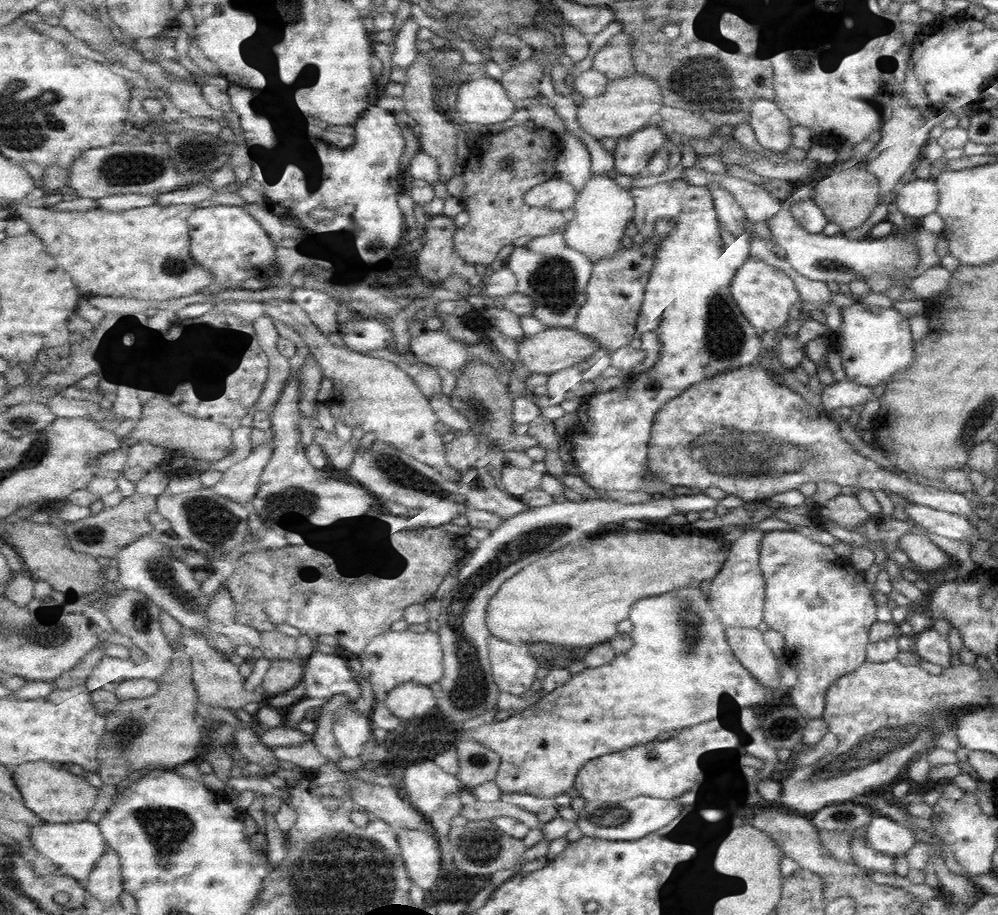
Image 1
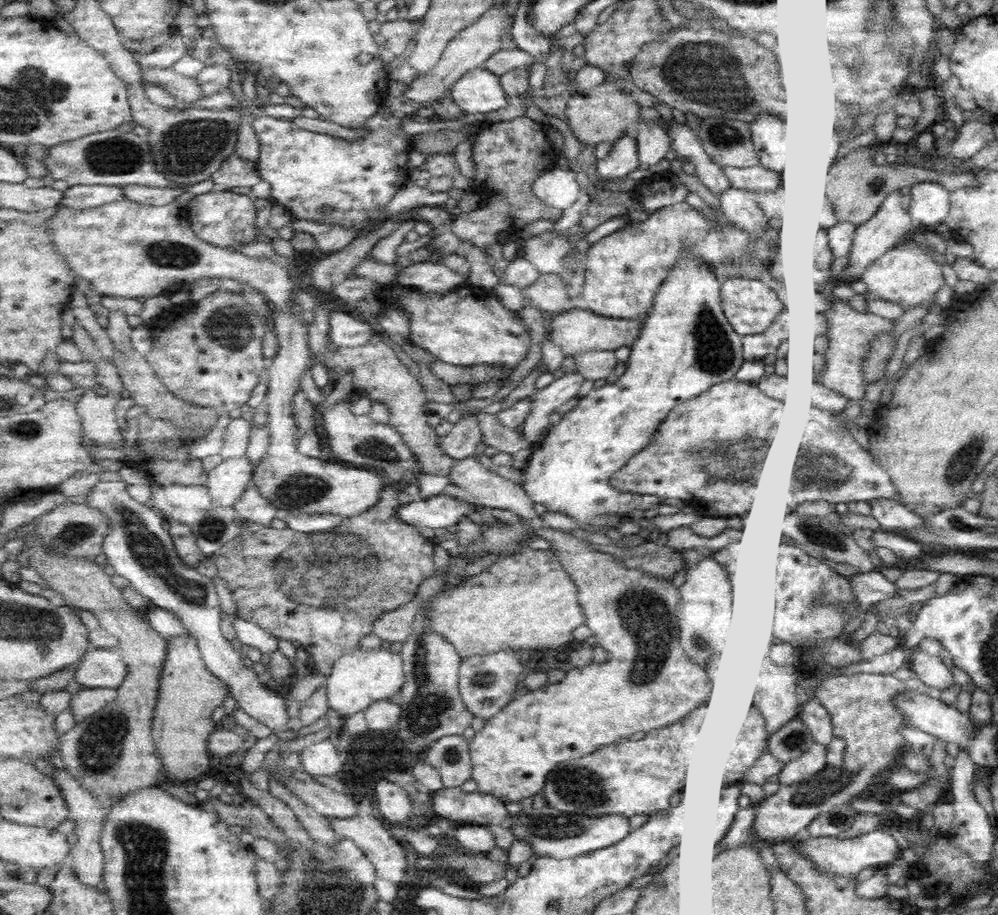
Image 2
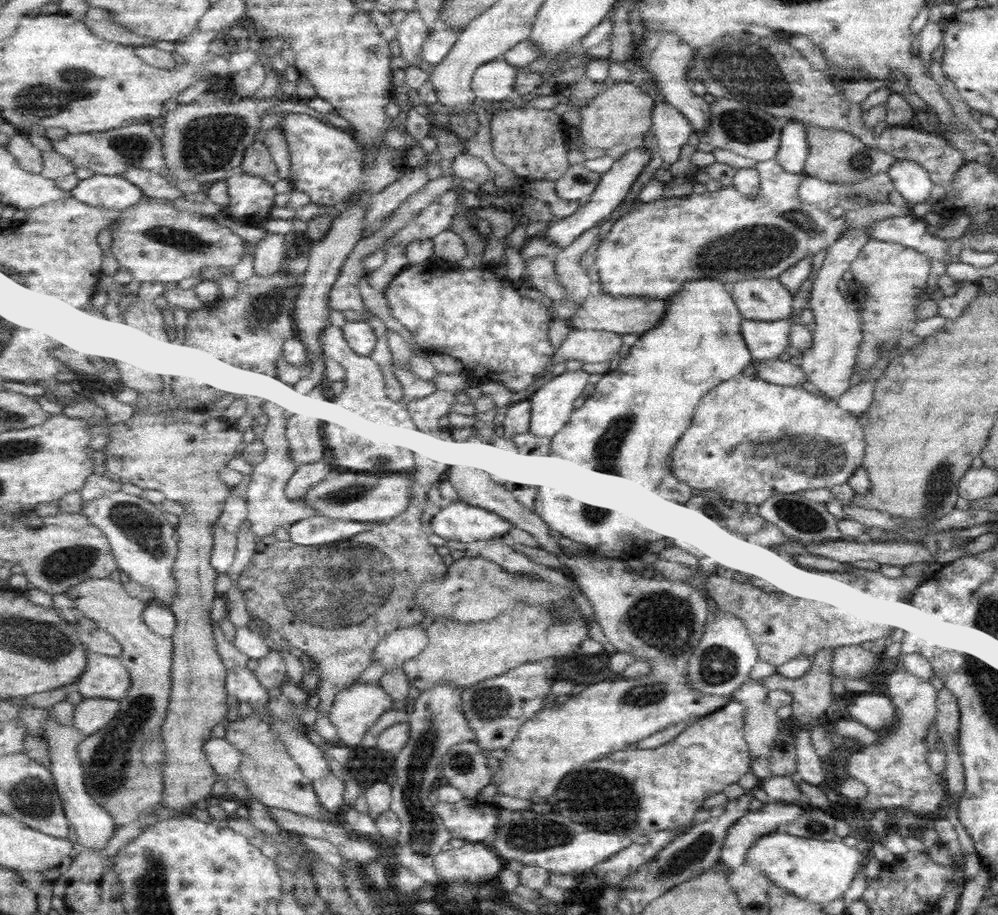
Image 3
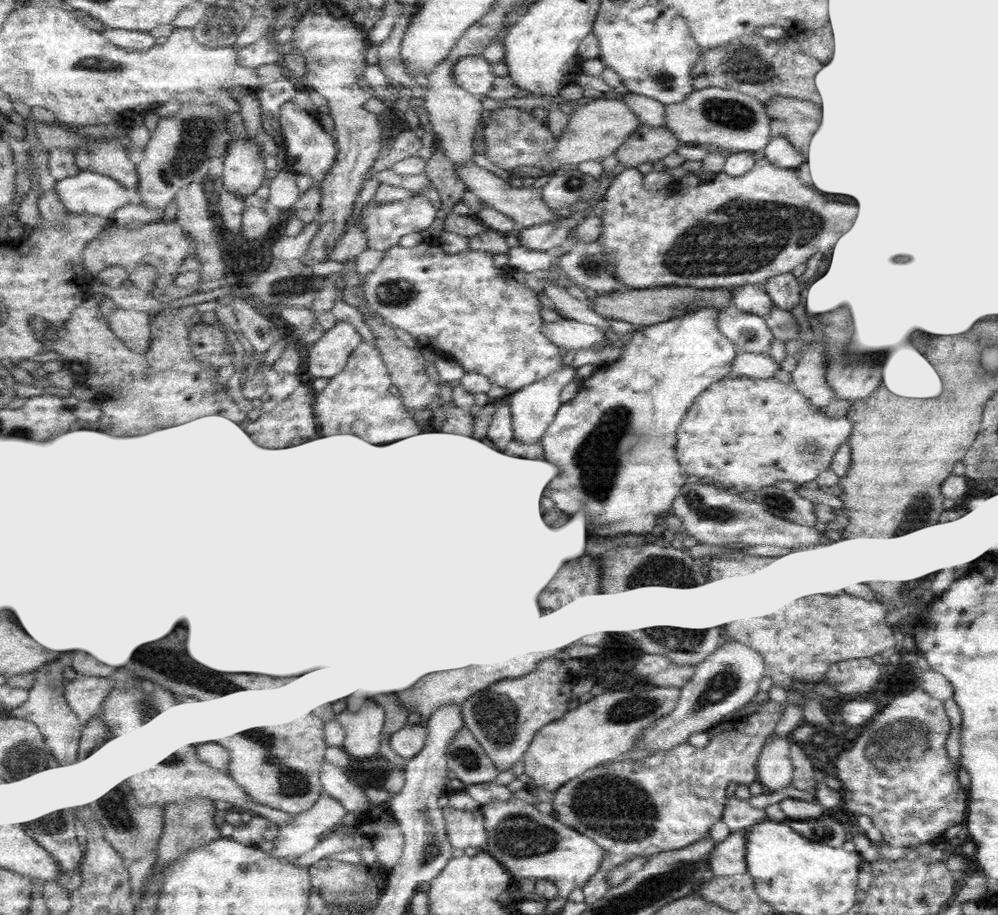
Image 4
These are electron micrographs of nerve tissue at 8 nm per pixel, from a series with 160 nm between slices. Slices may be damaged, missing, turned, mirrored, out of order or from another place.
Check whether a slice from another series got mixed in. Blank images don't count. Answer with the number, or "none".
none

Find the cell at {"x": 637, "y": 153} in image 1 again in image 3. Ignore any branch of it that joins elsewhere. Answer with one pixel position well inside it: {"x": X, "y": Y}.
{"x": 616, "y": 184}

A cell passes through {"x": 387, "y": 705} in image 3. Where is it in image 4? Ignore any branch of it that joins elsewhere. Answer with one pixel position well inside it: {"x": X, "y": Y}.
{"x": 363, "y": 721}

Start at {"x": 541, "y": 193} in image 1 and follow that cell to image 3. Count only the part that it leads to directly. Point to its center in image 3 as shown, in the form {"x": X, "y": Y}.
{"x": 577, "y": 185}

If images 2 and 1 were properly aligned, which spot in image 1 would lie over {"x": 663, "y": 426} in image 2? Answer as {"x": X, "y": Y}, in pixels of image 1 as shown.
{"x": 683, "y": 418}

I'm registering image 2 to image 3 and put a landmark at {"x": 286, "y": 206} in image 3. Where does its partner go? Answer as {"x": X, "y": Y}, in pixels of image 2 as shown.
{"x": 267, "y": 213}

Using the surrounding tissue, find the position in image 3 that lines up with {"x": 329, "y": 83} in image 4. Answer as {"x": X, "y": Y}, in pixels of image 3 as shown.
{"x": 339, "y": 93}

